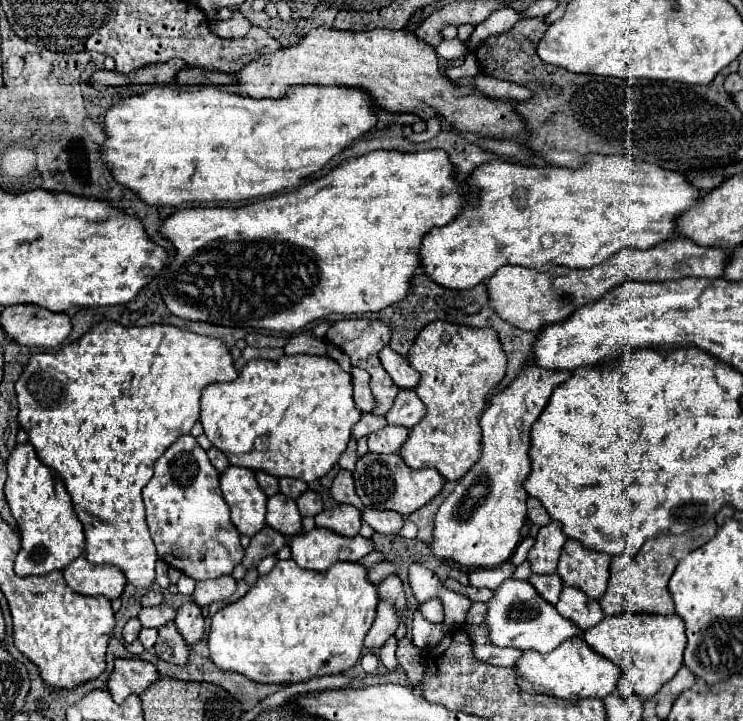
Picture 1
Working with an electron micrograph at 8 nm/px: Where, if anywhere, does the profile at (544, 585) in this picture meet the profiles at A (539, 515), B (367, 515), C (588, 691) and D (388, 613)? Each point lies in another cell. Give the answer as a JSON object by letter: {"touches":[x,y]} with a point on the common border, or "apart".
{"A":"apart","B":"apart","C":"apart","D":"apart"}

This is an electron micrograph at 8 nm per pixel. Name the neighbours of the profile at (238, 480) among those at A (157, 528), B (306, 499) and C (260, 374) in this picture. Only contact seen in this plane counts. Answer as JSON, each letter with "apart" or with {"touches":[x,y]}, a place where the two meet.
{"A":{"touches":[227,505]},"B":"apart","C":{"touches":[243,467]}}

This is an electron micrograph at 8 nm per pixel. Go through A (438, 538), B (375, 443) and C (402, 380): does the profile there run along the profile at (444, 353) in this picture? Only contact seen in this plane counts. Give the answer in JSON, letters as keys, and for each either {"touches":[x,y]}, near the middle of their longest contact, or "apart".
{"A":{"touches":[481,444]},"B":{"touches":[404,443]},"C":{"touches":[415,369]}}

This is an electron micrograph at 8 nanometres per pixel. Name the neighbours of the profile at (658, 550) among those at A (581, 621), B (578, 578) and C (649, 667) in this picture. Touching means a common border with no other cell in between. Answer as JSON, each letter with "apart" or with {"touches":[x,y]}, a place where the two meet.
{"A":{"touches":[600,608]},"B":{"touches":[608,579]},"C":{"touches":[640,613]}}

